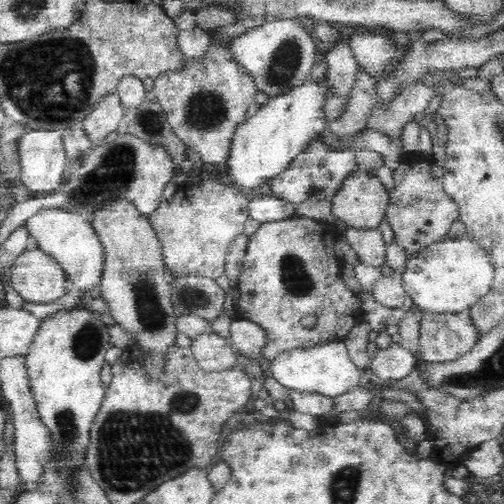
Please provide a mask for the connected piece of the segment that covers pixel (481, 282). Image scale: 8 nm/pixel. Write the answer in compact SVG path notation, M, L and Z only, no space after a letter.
M466 230L459 235L446 233L439 241L424 245L408 256L401 281L405 292L424 311L458 312L468 308L492 287L496 261L492 253Z

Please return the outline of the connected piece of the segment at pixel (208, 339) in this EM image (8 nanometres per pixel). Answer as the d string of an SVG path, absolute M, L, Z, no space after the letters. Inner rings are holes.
M211 329L194 339L190 349L198 368L204 372L222 372L235 368L236 351Z

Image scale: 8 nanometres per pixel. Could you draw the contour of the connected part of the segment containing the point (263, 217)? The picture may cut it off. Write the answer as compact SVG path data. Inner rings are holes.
M274 193L258 194L249 203L249 216L258 222L283 219L295 214L295 204Z

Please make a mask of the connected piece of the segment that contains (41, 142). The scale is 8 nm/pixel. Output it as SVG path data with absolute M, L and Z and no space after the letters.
M31 129L20 138L19 155L21 164L20 179L33 195L42 195L60 188L64 170L67 169L68 157L63 145L63 132L57 130Z

